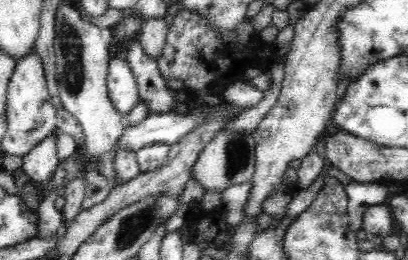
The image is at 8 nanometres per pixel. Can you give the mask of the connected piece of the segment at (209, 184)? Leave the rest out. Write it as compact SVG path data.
M219 131L199 152L191 170L191 178L202 186L204 194L207 191L214 191L221 195L229 186L245 184L250 180L253 168L255 168L254 158L253 134Z

